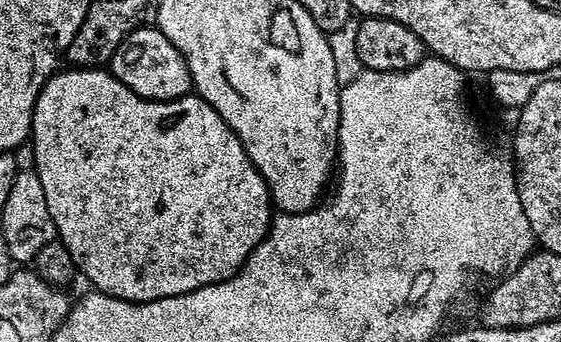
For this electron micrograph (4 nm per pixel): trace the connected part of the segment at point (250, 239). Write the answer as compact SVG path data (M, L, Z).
M71 66L66 70L68 72L63 72L64 70L56 71L55 75L50 76L45 82L45 86L41 90L33 110L29 143L35 155L34 171L37 174L37 178L41 178L41 186L45 190L45 206L49 206L49 218L53 218L55 223L58 243L63 244L65 250L69 250L69 254L73 258L75 267L81 273L81 276L84 276L91 283L89 285L94 291L104 292L106 296L112 296L118 300L132 300L134 304L144 304L150 300L160 300L170 296L184 296L187 292L233 278L239 273L241 266L249 258L249 254L253 254L256 246L267 236L267 231L270 230L273 219L273 205L271 203L271 194L267 190L267 183L263 181L261 174L253 166L249 154L245 154L245 146L241 146L237 134L224 122L221 114L217 114L217 110L213 110L213 106L209 106L209 102L202 100L198 94L180 96L177 100L146 100L137 94L133 94L133 90L129 90L129 86L122 84L115 76L111 75L110 71L104 70L102 67L76 68Z

